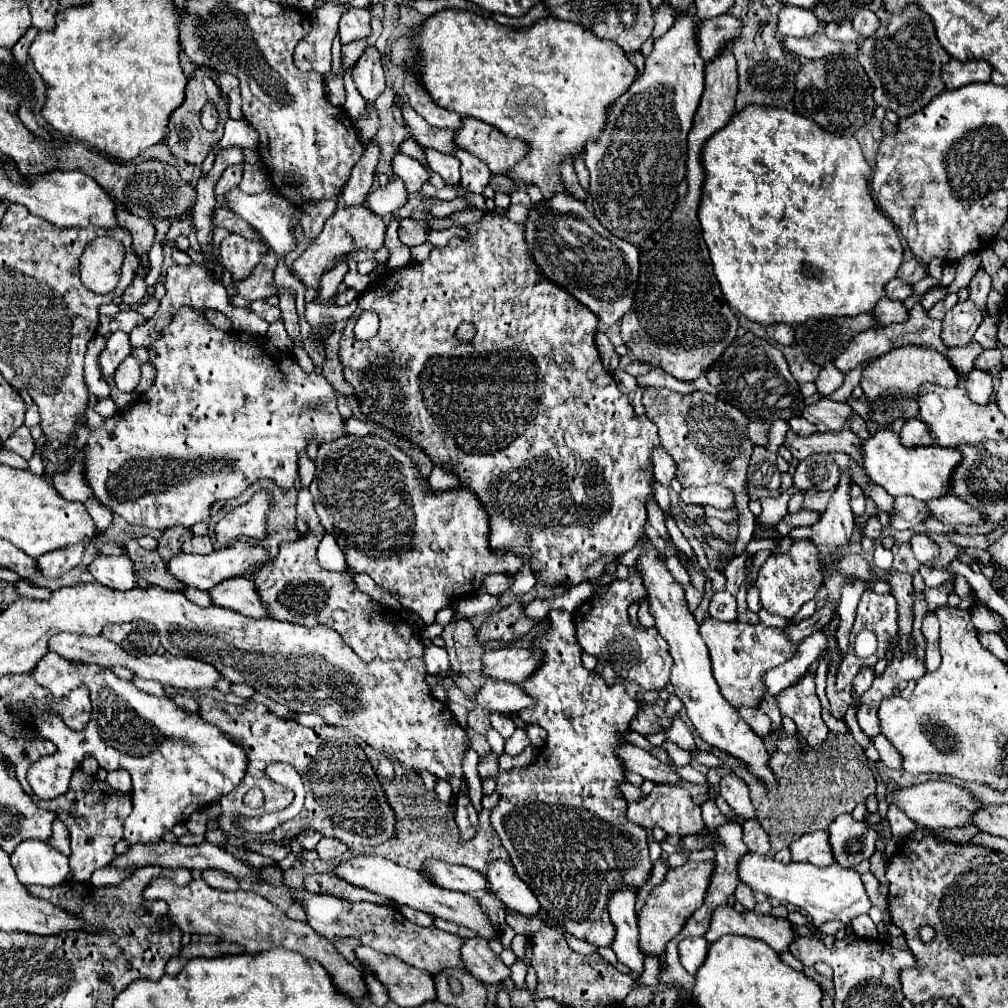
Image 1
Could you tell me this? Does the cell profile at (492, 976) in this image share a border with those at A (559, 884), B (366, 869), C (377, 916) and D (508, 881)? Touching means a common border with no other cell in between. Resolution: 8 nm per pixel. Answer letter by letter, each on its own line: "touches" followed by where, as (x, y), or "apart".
A: apart
B: touches (483, 939)
C: touches (460, 955)
D: apart

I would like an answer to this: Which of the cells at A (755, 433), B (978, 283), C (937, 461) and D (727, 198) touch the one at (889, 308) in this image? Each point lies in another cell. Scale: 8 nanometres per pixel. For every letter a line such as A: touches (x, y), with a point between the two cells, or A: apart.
A: apart
B: apart
C: apart
D: touches (876, 303)

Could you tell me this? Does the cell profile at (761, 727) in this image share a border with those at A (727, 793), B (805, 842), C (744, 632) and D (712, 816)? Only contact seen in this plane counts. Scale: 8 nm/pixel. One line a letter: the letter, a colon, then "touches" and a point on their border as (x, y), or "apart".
A: apart
B: apart
C: touches (749, 705)
D: apart

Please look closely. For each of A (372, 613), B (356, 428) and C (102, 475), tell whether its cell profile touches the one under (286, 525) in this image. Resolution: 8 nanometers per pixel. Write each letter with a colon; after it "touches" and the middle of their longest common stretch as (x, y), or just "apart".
A: touches (286, 541)
B: apart
C: touches (267, 478)

